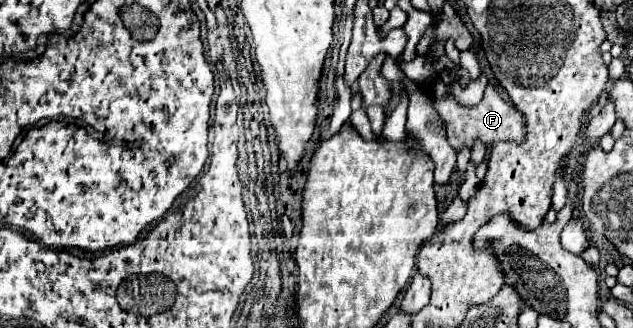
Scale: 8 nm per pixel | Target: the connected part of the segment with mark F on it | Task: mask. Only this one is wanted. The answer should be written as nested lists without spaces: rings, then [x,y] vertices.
[[[487,84],[485,96],[477,106],[461,106],[457,102],[457,98],[453,96],[453,92],[449,90],[449,86],[447,86],[447,94],[441,100],[435,98],[429,88],[423,88],[423,92],[431,96],[437,114],[443,118],[449,144],[455,148],[455,152],[459,152],[463,148],[471,150],[475,140],[481,140],[483,144],[495,144],[495,142],[503,142],[503,140],[509,140],[509,142],[523,142],[525,140],[525,118],[521,118],[521,112],[515,106],[511,106],[511,102],[507,104],[501,98],[499,90],[493,84]]]

